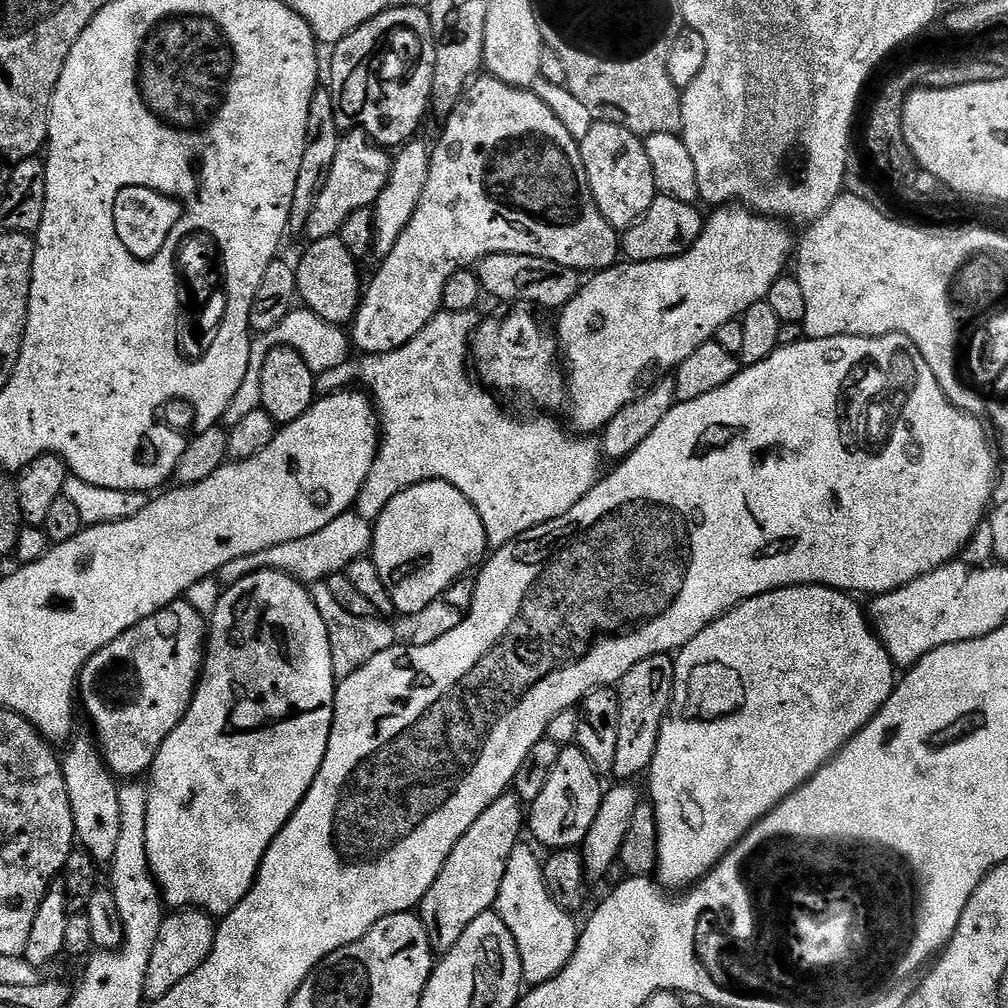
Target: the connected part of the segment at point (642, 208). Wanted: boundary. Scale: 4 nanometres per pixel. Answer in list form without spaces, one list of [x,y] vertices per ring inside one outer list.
[[[600,120],[594,122],[590,126],[590,134],[586,134],[586,138],[579,141],[582,166],[586,166],[588,185],[594,194],[598,210],[602,210],[602,218],[606,218],[606,222],[610,222],[610,226],[617,230],[629,228],[634,221],[642,218],[642,214],[646,214],[646,210],[650,210],[658,195],[654,170],[650,170],[650,158],[646,158],[644,140],[624,127],[623,123],[612,124],[608,120]]]

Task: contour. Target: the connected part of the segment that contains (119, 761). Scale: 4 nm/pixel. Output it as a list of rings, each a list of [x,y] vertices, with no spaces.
[[[187,599],[142,618],[84,663],[78,681],[82,712],[96,727],[94,740],[117,778],[140,778],[152,767],[162,742],[186,714],[206,651],[206,620]]]

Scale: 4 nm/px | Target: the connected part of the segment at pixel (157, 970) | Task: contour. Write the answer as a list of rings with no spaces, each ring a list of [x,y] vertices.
[[[176,910],[165,915],[154,954],[150,954],[150,966],[146,969],[146,986],[144,999],[151,1002],[161,1000],[182,978],[186,978],[212,953],[216,941],[217,921],[207,912],[199,910]]]

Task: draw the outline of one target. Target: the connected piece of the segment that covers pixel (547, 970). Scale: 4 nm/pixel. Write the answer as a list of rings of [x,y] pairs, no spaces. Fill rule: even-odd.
[[[517,843],[506,862],[506,874],[502,874],[502,886],[498,889],[494,911],[502,918],[518,946],[524,984],[535,986],[559,974],[570,962],[576,949],[578,924],[572,921],[573,913],[565,912],[554,898],[550,898],[541,857],[536,857],[537,849],[531,843],[524,843]]]

